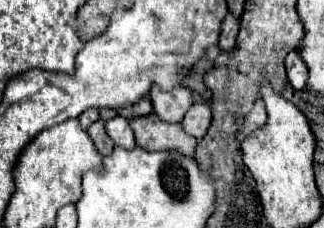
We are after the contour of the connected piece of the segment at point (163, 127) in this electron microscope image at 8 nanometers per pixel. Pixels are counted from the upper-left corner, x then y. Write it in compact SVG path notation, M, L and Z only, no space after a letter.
M148 114L142 118L134 118L130 120L130 126L134 130L136 136L136 144L148 152L154 150L174 150L180 152L188 158L194 158L194 150L196 150L196 138L184 134L180 124L170 124L164 122L160 118L156 118L156 114Z

